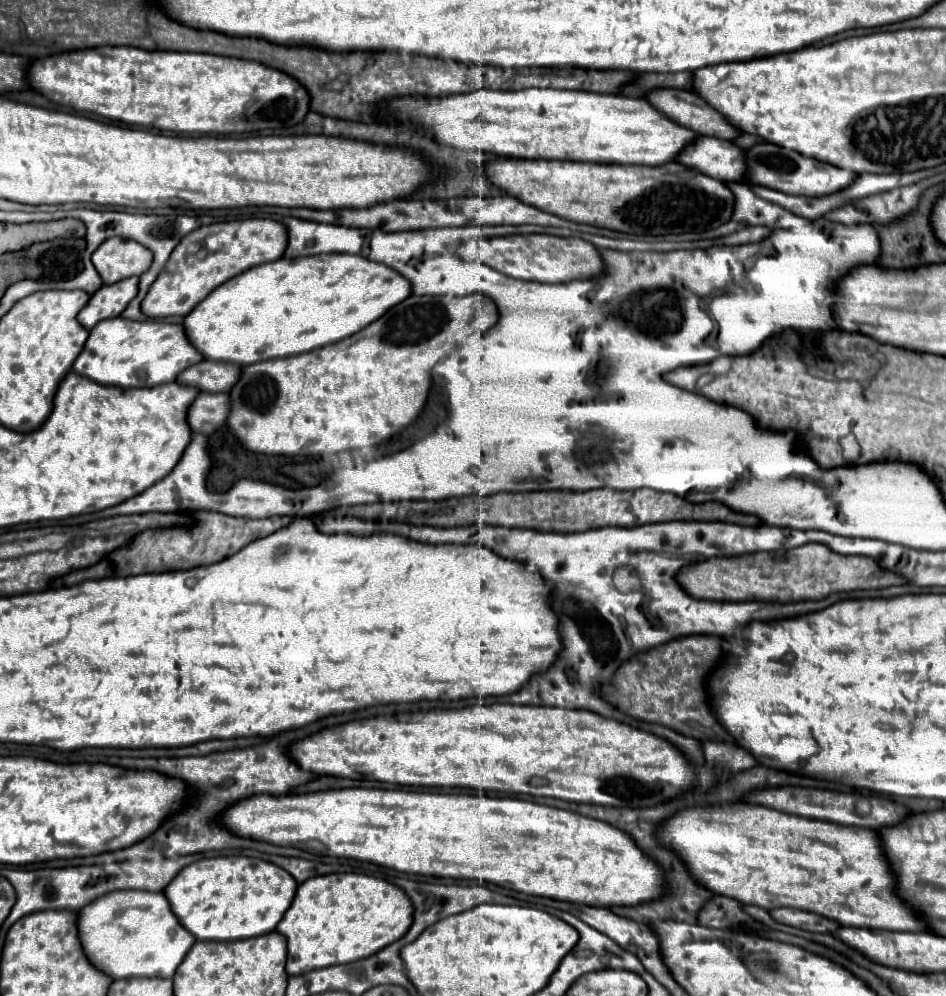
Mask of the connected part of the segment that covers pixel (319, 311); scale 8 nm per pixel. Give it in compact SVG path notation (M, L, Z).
M326 254L304 258L280 258L246 270L244 274L230 278L218 286L204 302L200 302L186 318L184 332L196 350L206 360L232 362L232 364L256 364L262 360L294 356L322 348L344 340L370 322L378 320L386 310L400 304L410 296L410 282L384 264L370 262L352 254Z

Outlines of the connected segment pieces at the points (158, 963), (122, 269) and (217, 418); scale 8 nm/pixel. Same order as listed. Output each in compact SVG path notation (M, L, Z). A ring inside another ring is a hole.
M118 890L78 910L78 938L86 958L112 980L172 978L196 938L172 914L164 892Z
M114 236L96 248L92 262L104 284L114 284L118 280L144 274L152 264L152 252L134 240Z
M198 394L198 398L192 402L190 410L188 410L188 426L192 432L200 430L200 434L212 434L216 428L224 426L226 416L228 416L230 408L228 408L228 394Z

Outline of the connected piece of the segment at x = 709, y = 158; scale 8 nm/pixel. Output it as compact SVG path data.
M700 136L688 144L676 160L688 168L720 178L722 182L742 182L744 176L744 158L742 150L730 140Z

